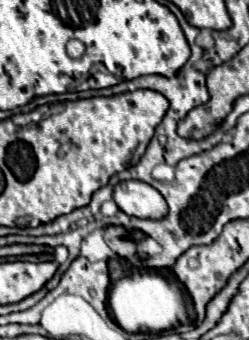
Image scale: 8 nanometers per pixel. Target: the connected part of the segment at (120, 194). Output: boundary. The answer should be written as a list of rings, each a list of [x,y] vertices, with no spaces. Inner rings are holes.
[[[122,180],[114,186],[114,202],[122,212],[136,218],[160,220],[168,214],[166,200],[162,194],[146,182]]]

